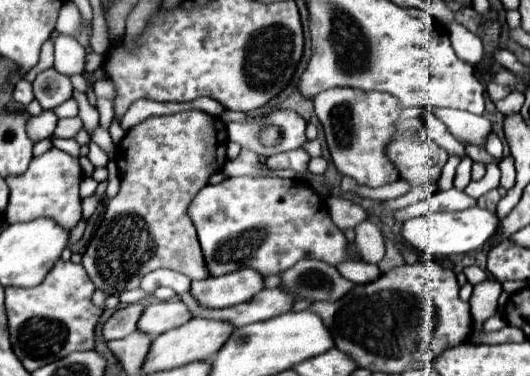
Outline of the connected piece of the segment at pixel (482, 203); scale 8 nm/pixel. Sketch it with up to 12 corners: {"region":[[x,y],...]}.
{"region":[[498,189],[488,191],[478,199],[478,207],[494,213],[500,201]]}

